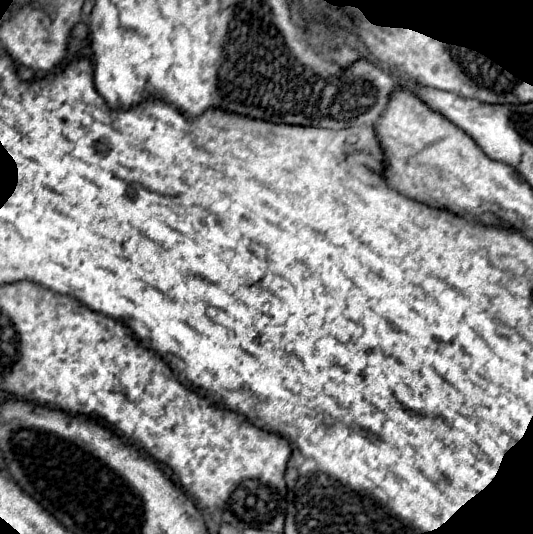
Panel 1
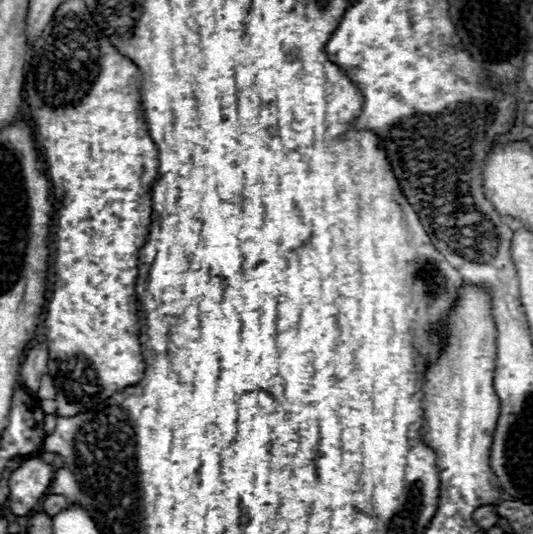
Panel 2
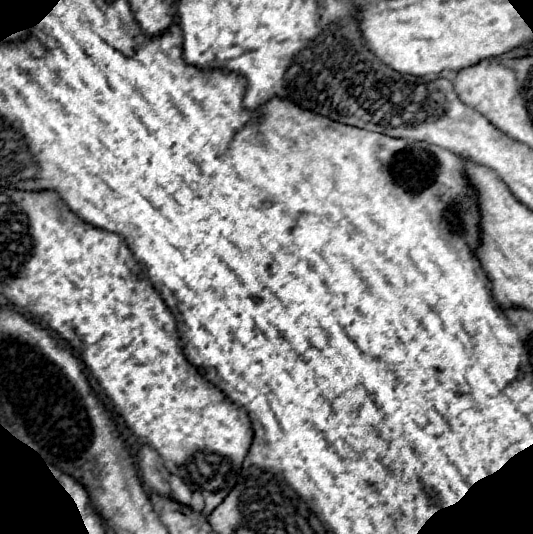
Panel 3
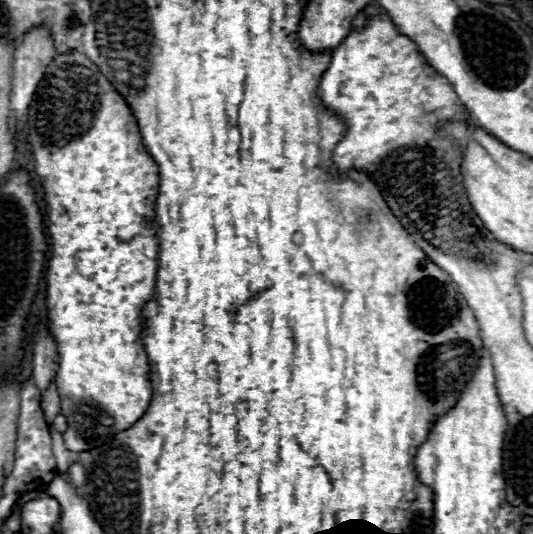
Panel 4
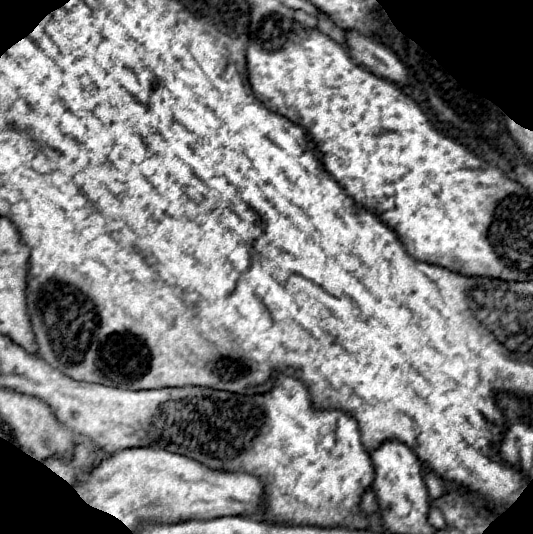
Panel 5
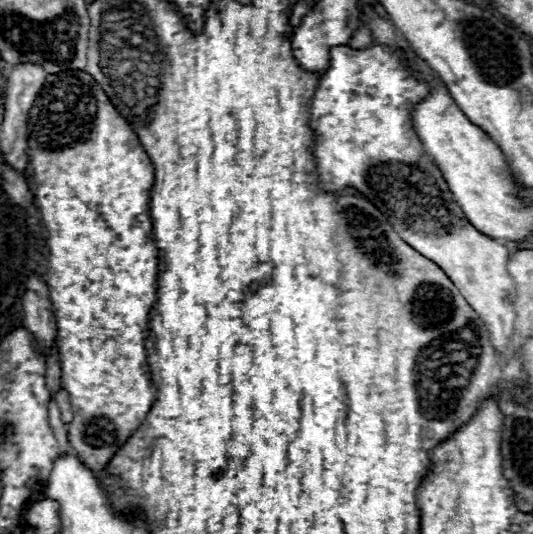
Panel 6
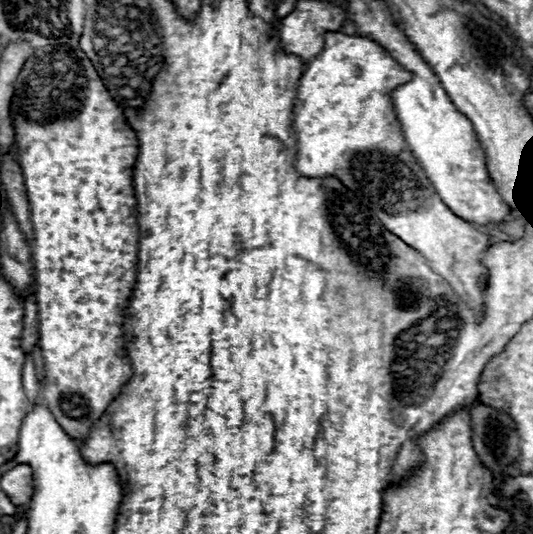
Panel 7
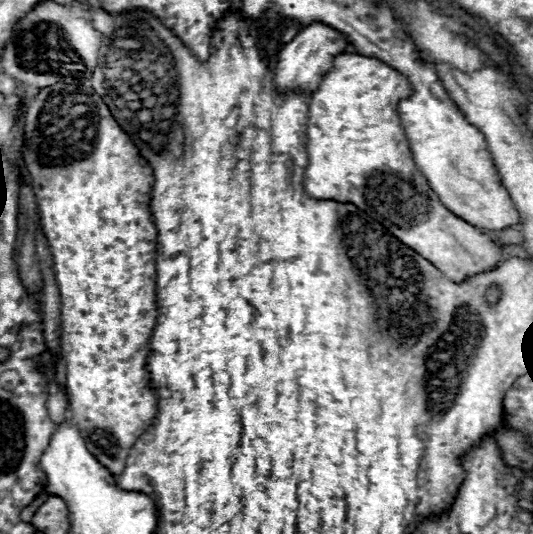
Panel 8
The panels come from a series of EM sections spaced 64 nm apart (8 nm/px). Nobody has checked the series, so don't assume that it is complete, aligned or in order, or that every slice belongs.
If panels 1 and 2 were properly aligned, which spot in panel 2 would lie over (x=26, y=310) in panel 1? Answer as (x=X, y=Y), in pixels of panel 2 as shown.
(x=114, y=79)

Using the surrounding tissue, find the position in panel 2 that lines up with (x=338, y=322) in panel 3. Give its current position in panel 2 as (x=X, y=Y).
(x=274, y=354)

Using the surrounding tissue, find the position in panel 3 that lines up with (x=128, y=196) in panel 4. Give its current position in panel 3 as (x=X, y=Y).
(x=107, y=274)

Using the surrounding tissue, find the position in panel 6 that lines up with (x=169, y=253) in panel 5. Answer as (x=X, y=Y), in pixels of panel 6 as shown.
(x=325, y=346)

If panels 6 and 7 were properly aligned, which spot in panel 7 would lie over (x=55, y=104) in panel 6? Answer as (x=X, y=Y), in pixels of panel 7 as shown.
(x=44, y=71)

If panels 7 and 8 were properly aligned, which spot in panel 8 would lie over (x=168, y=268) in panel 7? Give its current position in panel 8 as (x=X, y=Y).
(x=188, y=294)

